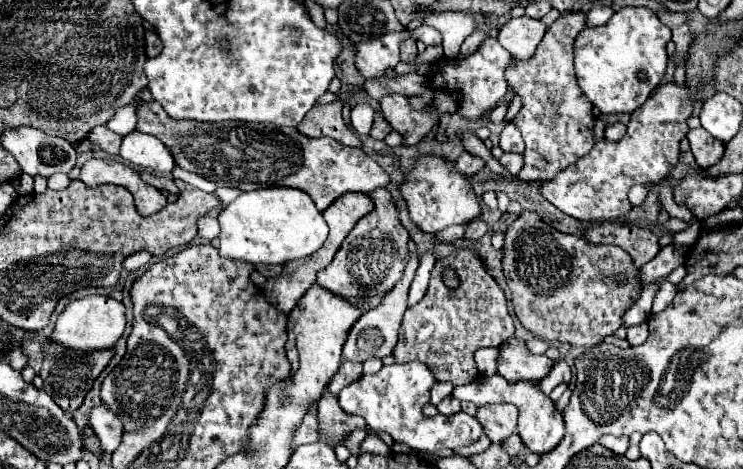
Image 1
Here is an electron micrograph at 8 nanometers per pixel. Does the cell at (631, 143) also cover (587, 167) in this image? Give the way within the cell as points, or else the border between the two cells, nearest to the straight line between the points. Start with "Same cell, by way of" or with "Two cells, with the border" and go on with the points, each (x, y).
Same cell, by way of (612, 167), (591, 172)

